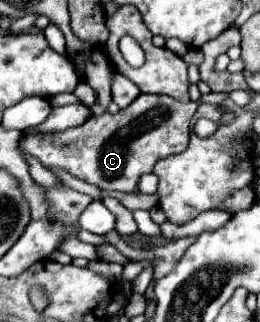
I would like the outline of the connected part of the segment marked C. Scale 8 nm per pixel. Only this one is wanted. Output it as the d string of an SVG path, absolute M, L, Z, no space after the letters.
M140 95L134 103L130 103L126 109L120 109L116 115L112 113L102 113L102 115L92 115L86 123L80 127L72 127L60 133L38 133L38 135L26 135L20 139L20 147L34 155L44 167L58 167L68 171L70 175L88 181L100 189L112 189L112 191L122 191L122 193L136 193L136 183L142 173L150 173L154 163L158 159L182 153L188 147L188 125L190 119L196 111L196 103L180 103L168 95Z

